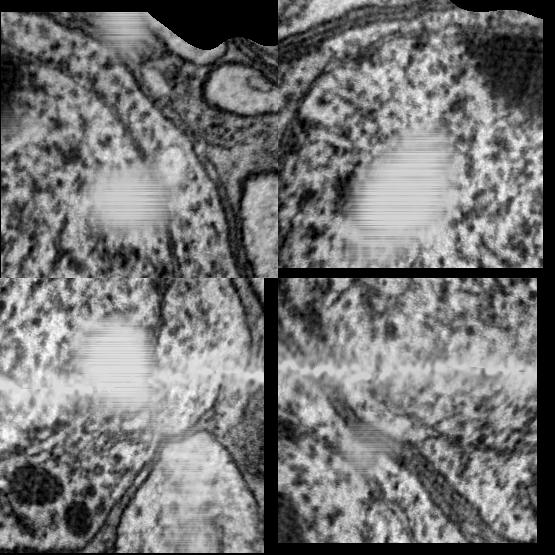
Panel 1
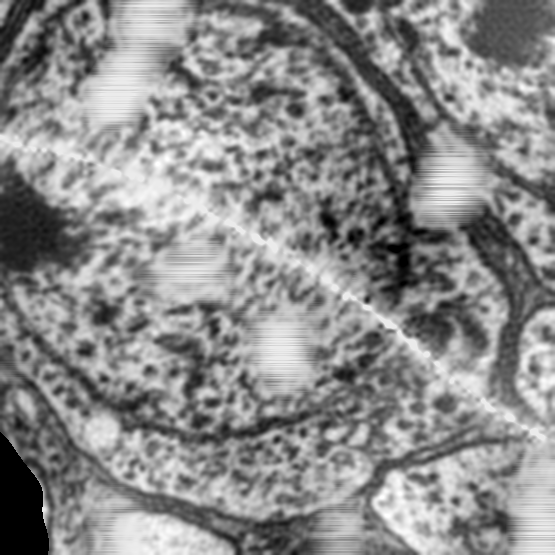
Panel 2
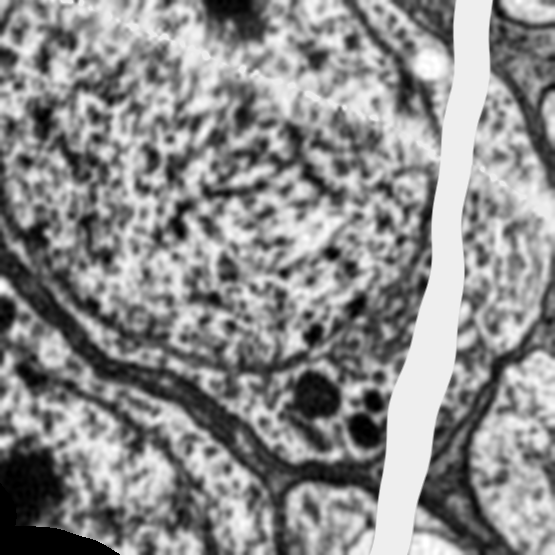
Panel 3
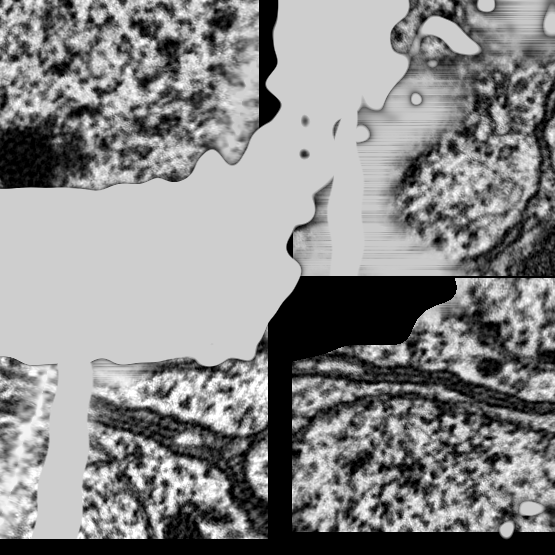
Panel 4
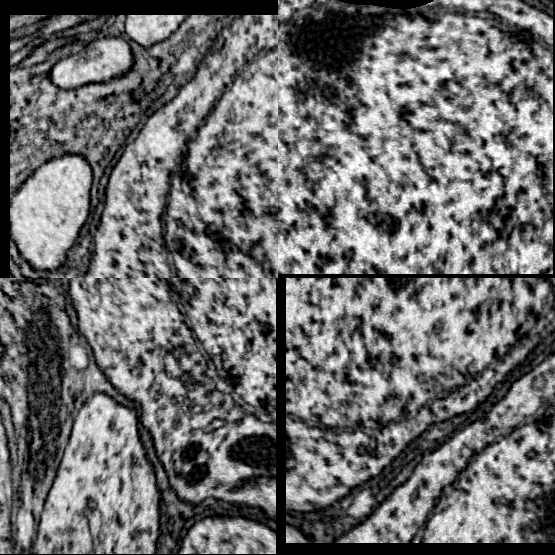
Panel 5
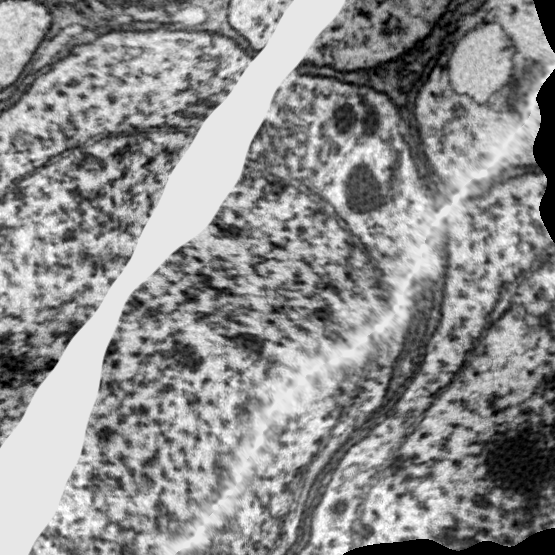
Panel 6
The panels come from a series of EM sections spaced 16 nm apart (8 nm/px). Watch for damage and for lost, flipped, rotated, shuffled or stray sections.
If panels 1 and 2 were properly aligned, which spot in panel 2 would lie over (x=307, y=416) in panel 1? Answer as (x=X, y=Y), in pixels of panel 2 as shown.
(x=393, y=48)

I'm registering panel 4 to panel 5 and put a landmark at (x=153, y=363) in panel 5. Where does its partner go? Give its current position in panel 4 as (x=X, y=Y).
(x=496, y=144)

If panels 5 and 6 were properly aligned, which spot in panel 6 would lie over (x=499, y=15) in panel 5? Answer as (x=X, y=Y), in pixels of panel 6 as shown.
(x=48, y=540)

